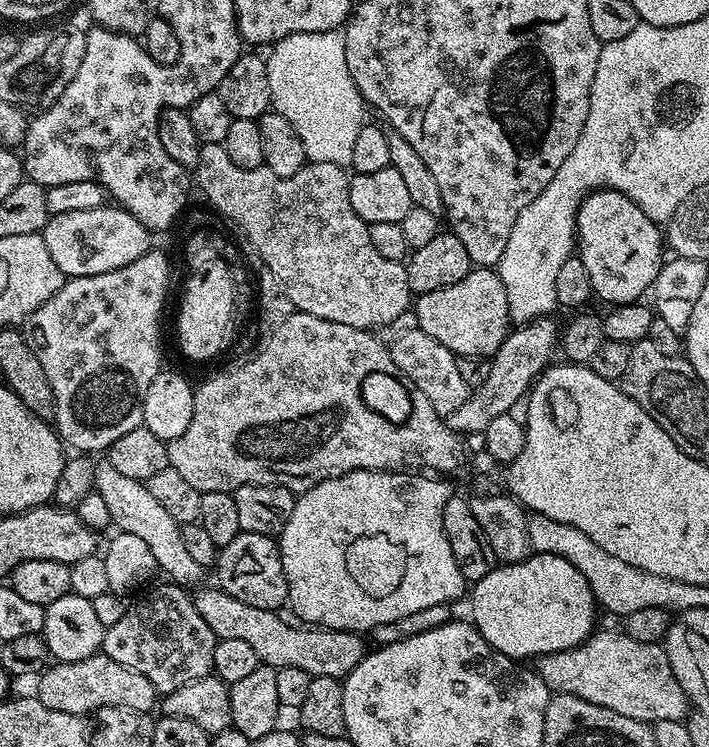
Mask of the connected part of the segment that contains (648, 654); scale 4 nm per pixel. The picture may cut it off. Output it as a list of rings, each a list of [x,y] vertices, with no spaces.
[[[593,631],[584,643],[570,650],[539,657],[534,670],[546,682],[553,693],[574,694],[606,706],[625,718],[634,718],[649,726],[667,720],[684,720],[690,711],[688,693],[682,690],[674,670],[670,670],[670,658],[663,643],[634,642],[623,631]]]

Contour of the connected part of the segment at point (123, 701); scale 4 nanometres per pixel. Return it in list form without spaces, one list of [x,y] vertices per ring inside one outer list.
[[[95,654],[81,661],[56,662],[52,666],[45,667],[39,673],[34,689],[36,699],[42,702],[42,706],[50,706],[50,710],[87,717],[106,706],[126,706],[126,710],[143,712],[152,712],[155,704],[157,707],[158,693],[151,680],[106,655]]]

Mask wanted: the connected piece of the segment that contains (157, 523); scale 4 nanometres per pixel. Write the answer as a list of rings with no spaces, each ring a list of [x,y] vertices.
[[[100,462],[96,465],[94,491],[102,494],[102,499],[110,510],[112,524],[121,532],[129,532],[135,537],[142,538],[142,541],[150,546],[157,567],[162,572],[164,570],[173,583],[184,588],[190,588],[192,584],[193,586],[200,584],[198,582],[206,576],[206,572],[186,551],[186,546],[180,537],[181,524],[174,518],[170,518],[170,513],[154,499],[154,494],[150,494],[145,481],[126,478],[119,470],[114,470],[114,466]]]

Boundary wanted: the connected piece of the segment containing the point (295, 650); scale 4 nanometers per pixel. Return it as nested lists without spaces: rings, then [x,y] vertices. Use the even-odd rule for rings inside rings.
[[[214,586],[202,589],[197,589],[197,594],[195,591],[193,602],[217,639],[242,639],[253,647],[261,663],[277,670],[284,667],[299,668],[313,678],[334,677],[342,680],[367,653],[368,648],[363,642],[365,639],[357,632],[334,631],[305,625],[290,628],[286,622],[281,621],[277,611],[240,602]]]

